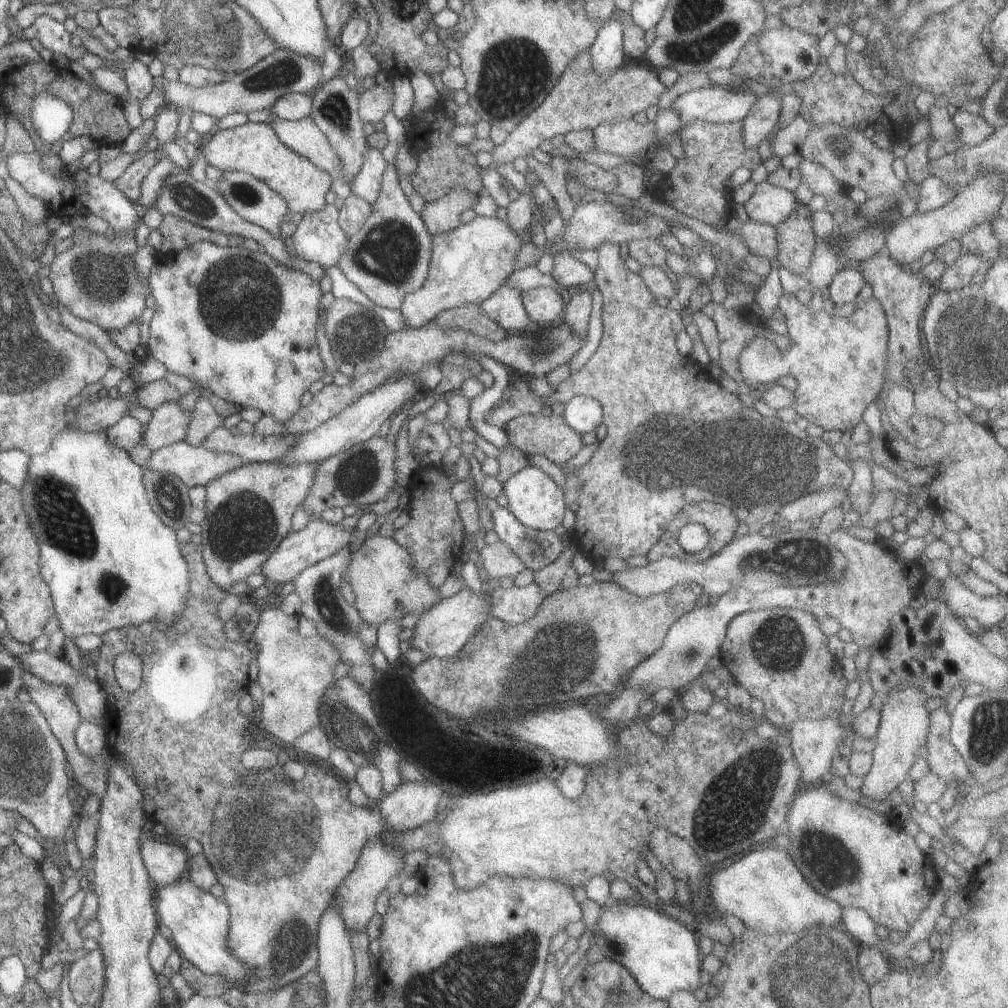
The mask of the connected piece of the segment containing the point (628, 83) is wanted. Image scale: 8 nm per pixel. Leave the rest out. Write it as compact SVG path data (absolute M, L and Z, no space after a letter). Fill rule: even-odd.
M586 49L585 51L577 52L575 59L572 62L569 62L569 64L567 64L567 67L562 70L561 75L557 78L555 85L549 90L549 93L547 94L547 96L545 96L543 102L541 102L541 104L539 104L539 106L537 106L535 110L529 112L529 115L525 116L525 118L523 118L519 122L519 124L517 124L517 126L515 126L515 128L513 128L513 130L509 132L509 135L505 138L505 140L503 140L503 142L501 142L501 144L492 146L492 150L490 151L491 163L489 164L488 168L496 169L496 167L499 167L504 163L511 163L517 157L525 158L525 156L530 155L532 150L534 150L536 147L539 147L541 142L544 142L546 139L551 139L558 134L565 135L567 132L579 131L582 129L591 130L594 128L595 125L600 124L602 121L607 123L617 123L626 119L631 119L634 114L645 111L646 109L655 108L659 94L662 94L665 90L666 87L658 80L657 71L655 71L653 67L648 66L643 57L637 58L636 60L632 60L630 57L625 58L623 66L618 67L608 77L600 79L593 73L592 59L589 55L588 50Z

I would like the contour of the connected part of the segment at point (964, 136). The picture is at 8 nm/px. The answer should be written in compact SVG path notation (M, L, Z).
M963 108L957 109L950 117L958 133L961 145L974 146L994 132L994 128L983 121L978 114L969 114Z

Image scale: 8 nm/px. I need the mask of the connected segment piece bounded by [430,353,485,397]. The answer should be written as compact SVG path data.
M449 353L439 363L439 370L442 378L435 389L430 393L433 396L448 396L457 391L465 380L473 377L483 379L484 369L479 362L469 360L464 353Z

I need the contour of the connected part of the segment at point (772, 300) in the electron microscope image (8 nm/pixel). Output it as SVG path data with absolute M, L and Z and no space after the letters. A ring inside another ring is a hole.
M774 257L770 260L769 273L764 277L764 282L754 290L755 304L762 311L764 326L773 333L786 336L786 323L777 320L776 310L778 299L782 296L782 288L778 280L778 261Z

